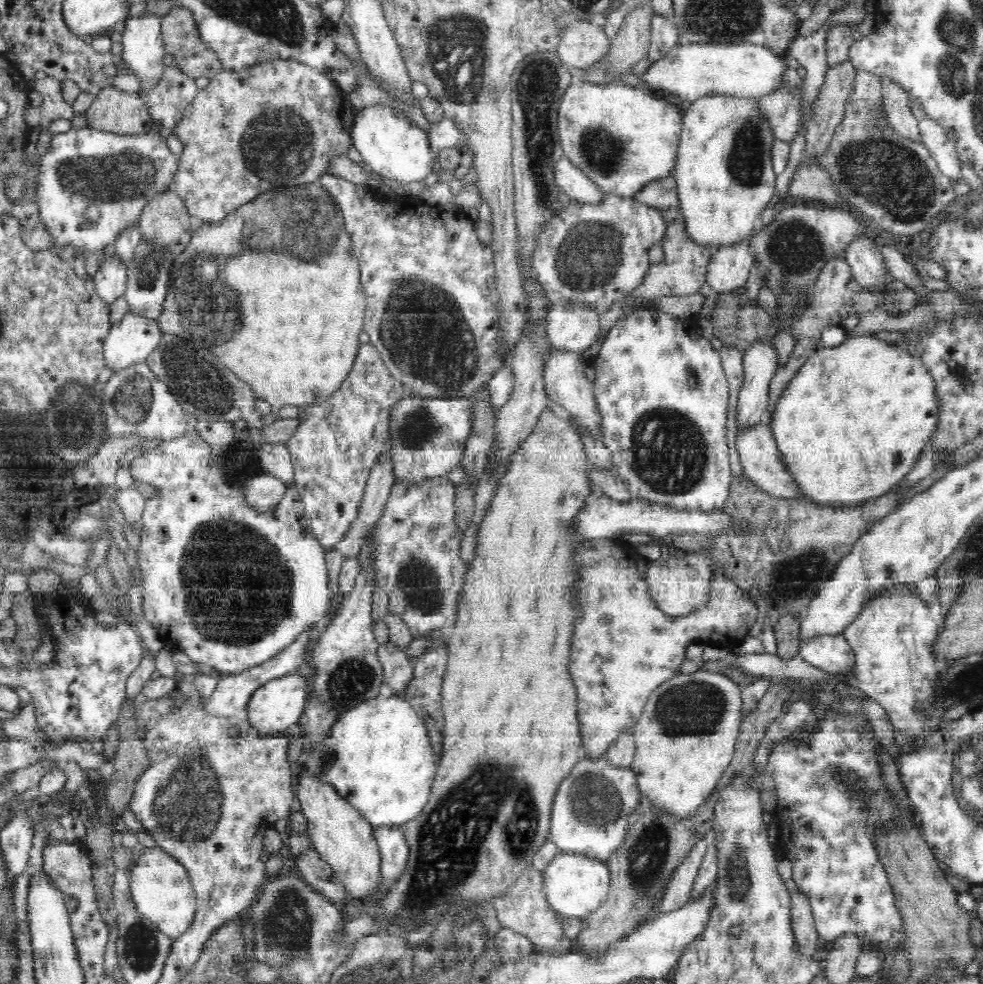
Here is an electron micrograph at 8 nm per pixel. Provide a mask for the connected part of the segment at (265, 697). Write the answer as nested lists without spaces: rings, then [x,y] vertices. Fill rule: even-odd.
[[[290,673],[266,682],[256,692],[253,692],[249,704],[249,720],[255,729],[262,733],[282,732],[282,735],[290,728],[296,727],[302,712],[305,711],[306,703],[309,702],[309,690],[312,680],[308,680],[300,674]]]

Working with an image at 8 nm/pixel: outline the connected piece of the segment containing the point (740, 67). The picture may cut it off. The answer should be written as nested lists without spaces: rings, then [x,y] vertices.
[[[694,42],[685,45],[677,44],[664,58],[657,60],[638,76],[640,82],[657,88],[666,88],[674,94],[678,94],[685,103],[692,102],[698,97],[707,94],[726,94],[734,97],[756,97],[760,98],[770,94],[774,89],[783,86],[782,78],[785,70],[790,67],[786,64],[784,56],[776,56],[768,47],[759,44],[733,42]]]

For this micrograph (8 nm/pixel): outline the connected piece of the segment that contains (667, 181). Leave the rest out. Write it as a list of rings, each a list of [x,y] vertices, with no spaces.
[[[674,177],[658,179],[656,182],[646,184],[641,191],[633,194],[636,201],[659,210],[671,207],[678,208],[678,191]]]

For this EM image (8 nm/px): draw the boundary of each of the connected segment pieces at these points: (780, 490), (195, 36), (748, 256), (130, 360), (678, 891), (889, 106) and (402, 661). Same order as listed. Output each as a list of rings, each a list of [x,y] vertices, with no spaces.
[[[758,424],[750,427],[749,430],[737,433],[736,450],[740,456],[743,474],[758,488],[767,492],[775,499],[793,499],[808,501],[804,495],[804,490],[800,488],[800,482],[796,480],[796,475],[790,470],[788,465],[782,460],[782,453],[777,447],[777,442],[773,438],[768,425]]]
[[[182,5],[175,6],[170,12],[161,17],[162,20],[162,40],[165,46],[165,54],[174,56],[173,63],[183,74],[191,79],[210,78],[214,73],[219,73],[222,63],[214,49],[201,39],[201,34],[197,28],[197,20],[189,8]]]
[[[750,237],[731,245],[720,245],[710,256],[705,282],[717,293],[733,291],[751,282],[749,276],[754,263]]]
[[[128,310],[110,327],[105,338],[105,365],[118,374],[120,369],[142,364],[160,344],[162,335],[158,319],[136,315]]]
[[[701,838],[692,848],[690,855],[676,868],[673,879],[666,888],[666,900],[661,900],[662,908],[658,908],[659,914],[675,912],[691,900],[696,876],[708,850],[709,845]]]
[[[880,77],[882,83],[882,96],[884,112],[888,114],[888,120],[896,128],[896,132],[910,141],[921,142],[918,120],[910,109],[910,97],[900,85],[890,81],[888,77]]]
[[[390,642],[379,646],[377,657],[384,671],[383,682],[388,684],[388,688],[394,695],[404,695],[414,674],[414,665],[411,659]]]

